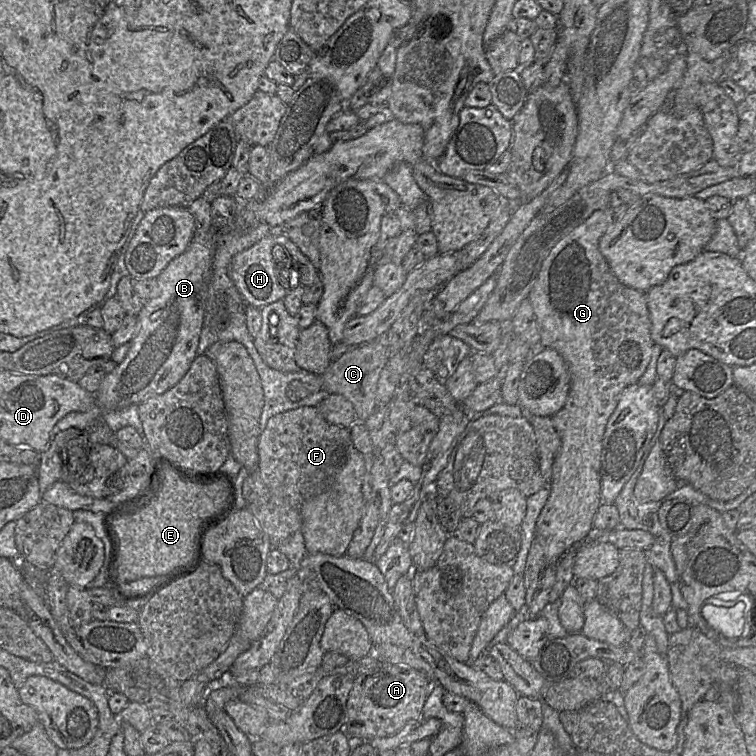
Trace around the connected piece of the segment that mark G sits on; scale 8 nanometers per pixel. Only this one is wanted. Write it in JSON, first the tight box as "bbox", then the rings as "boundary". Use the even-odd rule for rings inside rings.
{"bbox":[529,208,654,566],"boundary":[[[606,208],[606,209],[602,209],[602,210],[597,210],[595,212],[592,213],[592,215],[585,220],[582,224],[580,224],[579,226],[577,226],[576,228],[574,228],[572,231],[570,231],[568,234],[566,234],[555,246],[554,248],[550,251],[549,255],[546,257],[546,259],[543,261],[542,265],[541,265],[541,269],[539,271],[539,274],[537,276],[537,279],[529,293],[529,301],[532,305],[534,314],[535,314],[535,319],[537,322],[537,326],[539,329],[539,333],[540,333],[540,346],[541,347],[545,347],[545,348],[551,348],[556,350],[565,360],[567,367],[568,367],[568,371],[570,374],[570,390],[568,393],[568,397],[566,400],[566,403],[564,405],[564,407],[557,412],[553,417],[552,417],[552,422],[554,425],[554,428],[556,429],[560,440],[561,440],[561,445],[559,448],[559,451],[555,457],[555,461],[553,463],[552,466],[552,476],[551,476],[551,480],[550,480],[550,496],[547,499],[547,502],[544,506],[544,508],[542,509],[538,519],[537,519],[537,523],[536,523],[536,539],[539,541],[539,543],[541,544],[541,546],[544,549],[544,554],[545,554],[545,559],[546,559],[546,566],[548,564],[556,564],[559,559],[568,551],[570,550],[574,545],[582,545],[584,544],[585,541],[592,541],[592,540],[588,540],[586,539],[588,537],[588,535],[593,531],[594,527],[593,527],[593,518],[598,510],[598,508],[601,506],[601,504],[603,504],[603,499],[601,496],[601,452],[602,452],[602,441],[603,441],[603,437],[604,437],[604,433],[605,433],[605,429],[606,429],[606,425],[607,422],[611,416],[611,414],[614,412],[618,401],[619,401],[619,397],[622,393],[622,391],[627,388],[630,385],[633,385],[635,383],[637,383],[639,381],[639,379],[642,377],[642,375],[644,374],[644,372],[647,369],[647,366],[650,362],[651,359],[651,355],[652,355],[652,348],[654,345],[654,342],[651,338],[650,335],[650,318],[649,318],[649,312],[648,312],[648,308],[647,308],[647,303],[646,303],[646,292],[642,292],[642,291],[638,291],[635,290],[633,288],[627,287],[624,284],[622,284],[617,278],[616,276],[613,274],[613,272],[611,271],[607,261],[605,260],[604,256],[601,254],[600,250],[599,250],[599,241],[601,239],[601,237],[606,233],[606,231],[608,230],[608,228],[611,226],[612,224],[612,218],[611,218],[611,208]]]}

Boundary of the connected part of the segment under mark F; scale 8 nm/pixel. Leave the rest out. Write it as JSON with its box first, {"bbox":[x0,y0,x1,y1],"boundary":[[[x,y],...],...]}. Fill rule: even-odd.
{"bbox":[242,406,353,548],"boundary":[[[303,406],[271,417],[258,442],[259,464],[244,480],[242,490],[246,507],[253,514],[260,529],[268,536],[272,548],[301,529],[301,506],[307,496],[327,490],[345,463],[348,450],[353,447],[349,428],[327,422],[317,407]]]}

